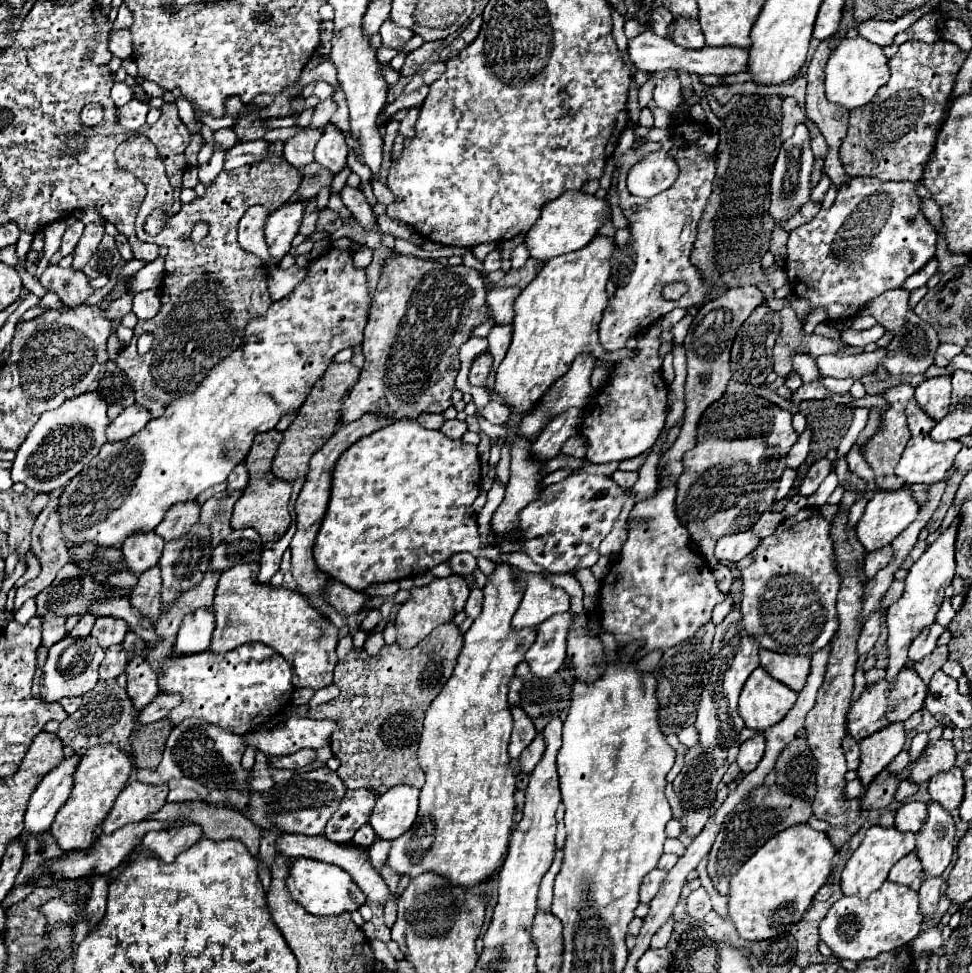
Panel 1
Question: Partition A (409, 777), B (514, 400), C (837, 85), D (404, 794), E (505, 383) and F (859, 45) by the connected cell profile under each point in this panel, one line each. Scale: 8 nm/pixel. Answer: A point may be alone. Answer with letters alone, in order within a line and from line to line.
A
B E
C F
D

